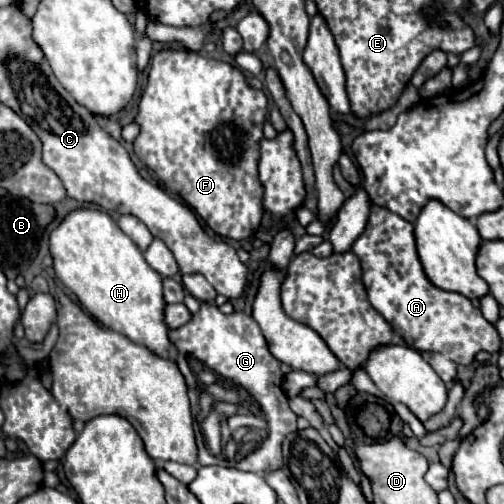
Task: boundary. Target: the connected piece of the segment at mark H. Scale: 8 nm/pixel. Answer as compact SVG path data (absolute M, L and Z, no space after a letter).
M75 210L75 212L71 212L53 232L51 232L51 238L49 238L49 250L51 250L51 256L53 256L53 268L55 268L55 274L57 274L57 278L79 298L79 304L83 306L83 310L85 312L89 312L99 324L103 324L105 328L109 328L109 330L115 330L115 332L119 332L119 334L123 334L125 338L129 338L131 342L135 342L135 344L141 344L141 346L145 346L145 348L149 348L155 356L159 356L159 358L171 358L171 352L173 352L173 344L169 344L169 328L165 328L165 316L161 316L161 312L165 312L165 298L161 296L161 292L163 292L163 278L145 262L145 258L143 258L143 252L135 246L135 242L115 224L115 220L109 216L109 214L105 214L105 212L99 212L99 210Z

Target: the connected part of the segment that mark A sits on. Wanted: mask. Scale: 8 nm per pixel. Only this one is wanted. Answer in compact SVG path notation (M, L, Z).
M371 206L367 226L365 226L363 234L355 240L351 252L361 262L361 270L363 270L361 278L363 278L363 286L367 290L367 298L369 298L371 306L391 324L393 332L399 334L407 346L411 346L419 352L425 352L425 350L439 352L439 354L447 356L449 360L453 360L455 364L463 364L463 366L469 366L475 360L475 354L481 350L491 352L491 354L501 350L501 340L499 340L495 326L483 318L481 310L475 308L469 298L465 298L457 292L441 290L427 280L423 266L419 262L417 250L415 250L413 224L403 220L399 214L389 212L387 208L381 208L381 206Z

